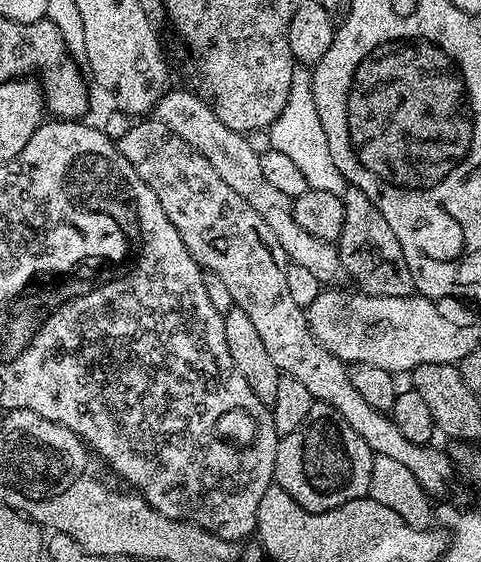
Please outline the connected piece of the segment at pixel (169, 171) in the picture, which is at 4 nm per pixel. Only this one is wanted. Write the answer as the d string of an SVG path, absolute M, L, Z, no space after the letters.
M156 119L138 120L131 127L131 131L127 131L127 135L123 135L123 139L119 139L115 144L123 159L127 159L131 167L135 167L135 175L139 175L139 179L143 179L143 183L147 183L147 187L155 191L163 211L167 211L167 219L171 219L175 231L179 231L179 239L183 239L187 251L197 264L205 273L217 273L219 279L223 279L227 291L231 291L234 306L247 311L247 316L263 338L265 350L271 354L275 367L281 370L284 376L299 379L299 383L303 383L303 387L311 391L314 402L335 407L335 411L339 411L339 415L343 415L343 419L351 423L352 429L358 433L359 439L363 439L363 443L367 443L372 453L379 457L395 459L395 463L403 463L403 467L407 467L407 471L415 475L426 494L436 499L444 491L445 481L455 477L455 470L446 450L441 447L432 449L433 445L429 443L409 442L389 413L380 413L378 409L371 407L371 403L367 403L367 399L363 399L363 395L359 395L359 391L355 391L355 386L351 384L349 365L331 355L331 351L327 351L327 347L323 347L323 343L315 339L315 335L309 330L306 310L301 309L295 299L291 299L285 274L285 269L291 262L285 256L283 247L279 247L279 239L275 239L271 227L263 223L263 215L259 215L259 211L255 211L255 207L251 207L251 203L247 203L243 195L231 191L231 187L227 187L227 183L219 179L219 171L215 171L215 167L211 167L211 163L207 163L207 159L203 159L203 155L199 155L199 151L195 151L191 143L187 143L187 139L175 135L175 131L167 127L167 123Z

